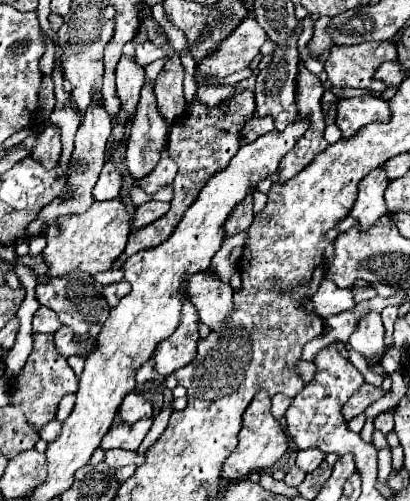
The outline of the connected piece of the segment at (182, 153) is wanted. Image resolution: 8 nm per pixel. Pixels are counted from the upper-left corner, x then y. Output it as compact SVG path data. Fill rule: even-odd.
M241 91L241 93L235 93L229 101L231 101L231 103L227 103L229 107L213 107L213 109L205 109L205 105L195 101L193 109L187 113L187 117L181 117L177 121L177 125L171 127L171 131L169 131L169 147L167 149L169 149L169 157L179 165L179 173L177 173L177 177L173 181L171 211L167 211L167 215L163 215L163 219L157 219L155 223L149 223L147 227L131 231L123 255L113 265L115 269L119 269L129 255L133 255L133 253L137 253L141 249L147 249L147 247L155 247L161 241L165 241L173 233L173 227L179 223L183 211L197 197L203 183L213 173L227 167L231 157L239 151L239 147L241 147L241 129L251 117L255 117L255 97L253 97L251 91Z

